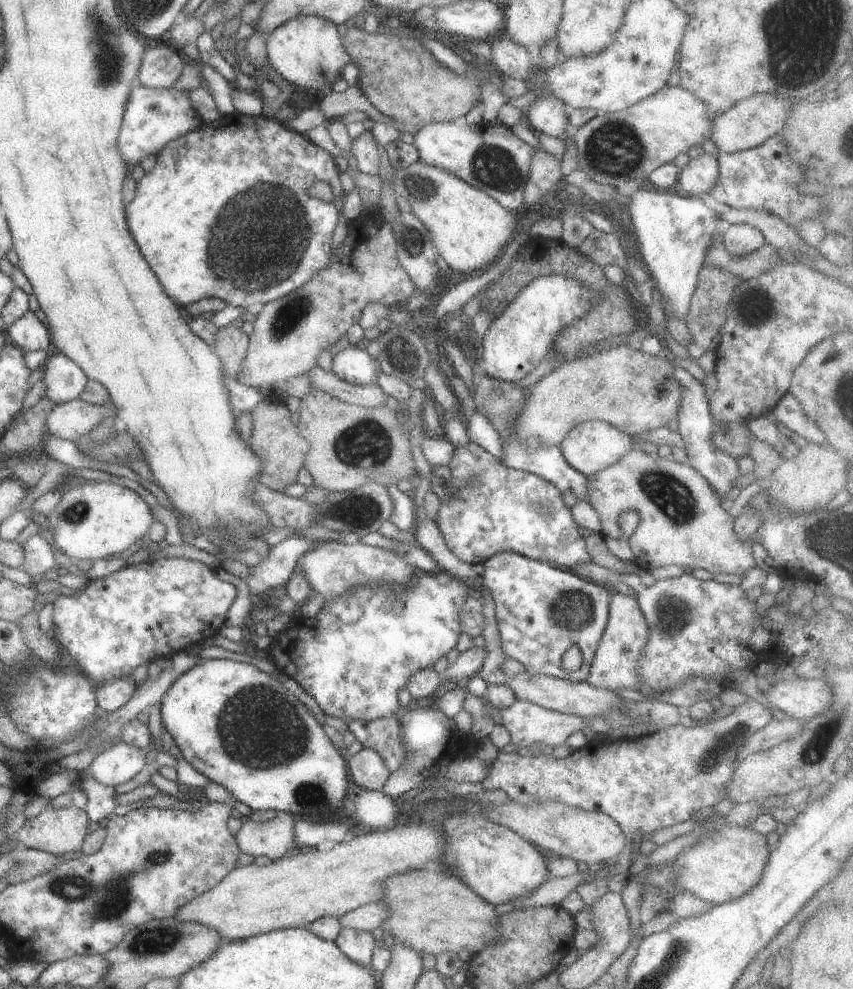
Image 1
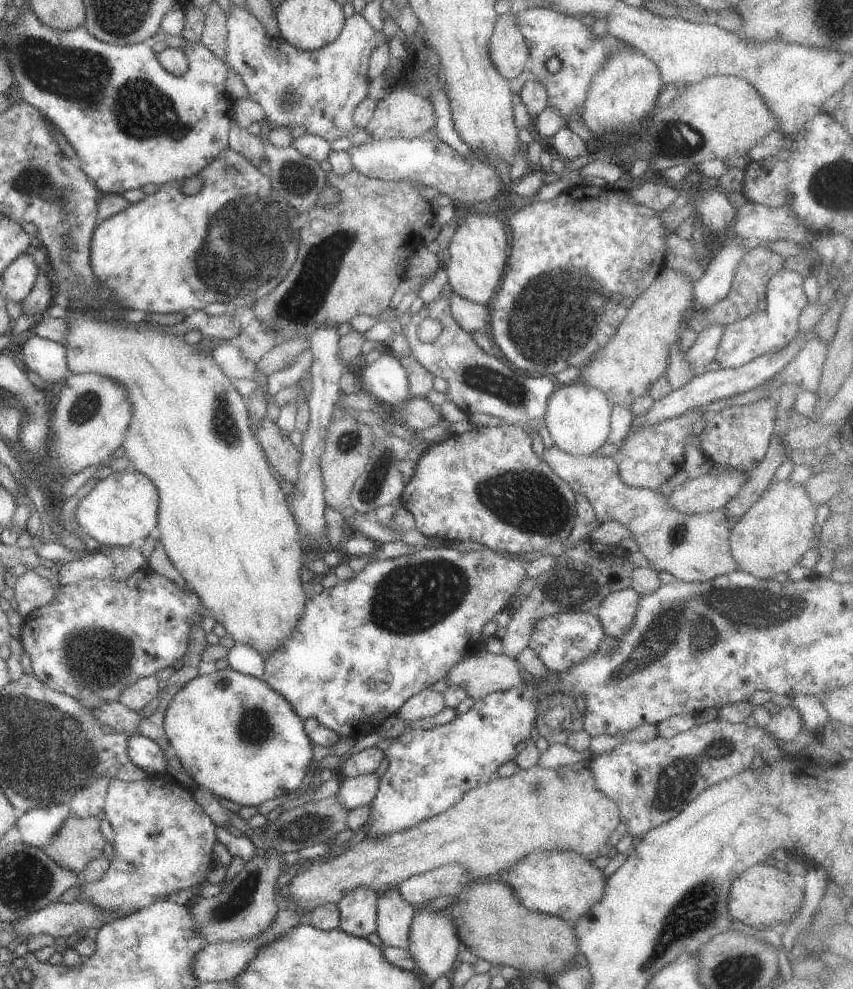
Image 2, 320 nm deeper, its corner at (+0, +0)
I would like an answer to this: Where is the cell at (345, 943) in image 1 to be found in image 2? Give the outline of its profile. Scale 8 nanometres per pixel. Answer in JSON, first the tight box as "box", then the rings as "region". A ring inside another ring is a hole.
{"box":[336,887,377,938],"region":[[[365,887],[343,894],[336,902],[340,916],[337,929],[359,938],[375,932],[377,897],[374,890]]]}

